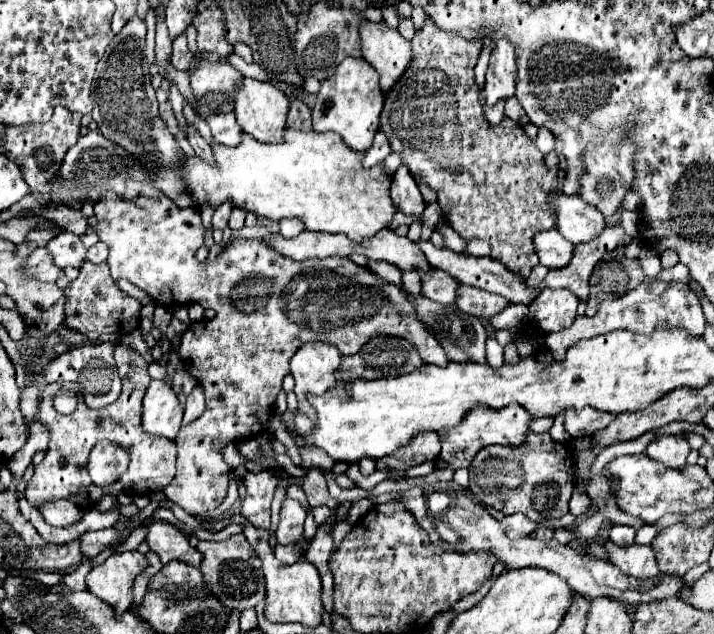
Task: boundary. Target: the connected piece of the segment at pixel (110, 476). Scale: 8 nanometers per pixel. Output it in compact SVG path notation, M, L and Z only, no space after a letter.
M98 442L88 458L88 472L96 486L108 486L120 474L124 474L128 466L128 454L114 442Z

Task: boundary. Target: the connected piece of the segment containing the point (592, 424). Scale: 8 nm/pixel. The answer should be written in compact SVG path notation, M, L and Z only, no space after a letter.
M590 406L582 408L582 412L578 412L574 408L564 410L564 426L572 438L590 436L592 430L600 430L600 428L608 426L608 422L612 422L612 420L614 420L614 414L600 412Z

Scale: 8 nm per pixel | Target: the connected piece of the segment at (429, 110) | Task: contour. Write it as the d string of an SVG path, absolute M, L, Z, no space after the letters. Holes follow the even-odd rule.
M426 16L426 22L420 30L416 30L412 38L412 66L396 80L392 90L386 94L384 110L380 116L380 130L386 134L390 148L400 156L402 164L410 168L410 172L418 182L430 186L438 194L438 204L450 222L450 226L468 242L474 236L480 236L490 242L492 258L502 262L510 272L528 278L532 268L538 264L536 250L532 246L532 234L538 228L554 226L552 214L548 214L548 190L556 190L558 186L558 168L544 166L544 154L530 142L524 134L524 128L510 118L504 118L502 124L492 126L484 114L478 98L478 88L474 82L474 66L480 56L482 38L474 40L462 38L454 32L440 30L436 22ZM432 166L434 170L444 172L426 172Z

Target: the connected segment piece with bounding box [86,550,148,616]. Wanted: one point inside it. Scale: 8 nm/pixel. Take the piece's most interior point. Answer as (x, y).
(112, 581)

